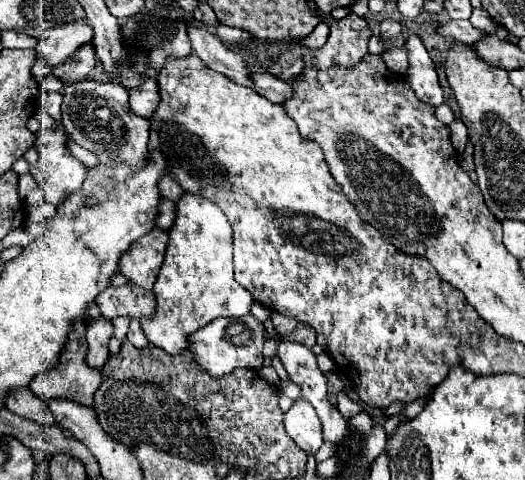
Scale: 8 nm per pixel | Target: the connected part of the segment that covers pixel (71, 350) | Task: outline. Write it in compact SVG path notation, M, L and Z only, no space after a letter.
M73 322L73 330L69 332L69 344L65 344L65 350L61 350L61 358L57 360L57 366L53 370L45 370L45 374L37 374L33 382L29 384L31 390L49 402L51 398L67 398L85 406L93 404L93 394L101 384L99 368L89 368L85 364L85 352L87 352L87 340L85 340L85 322Z

